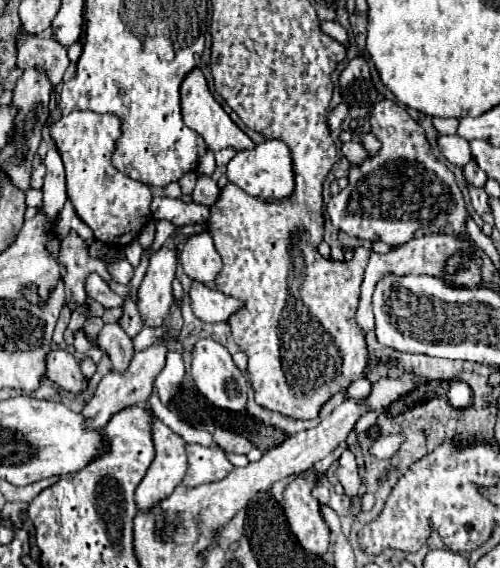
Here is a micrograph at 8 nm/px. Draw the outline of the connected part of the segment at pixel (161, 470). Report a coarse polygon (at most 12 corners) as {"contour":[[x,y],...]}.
{"contour":[[153,414],[155,458],[137,486],[149,510],[183,482],[187,442]]}

